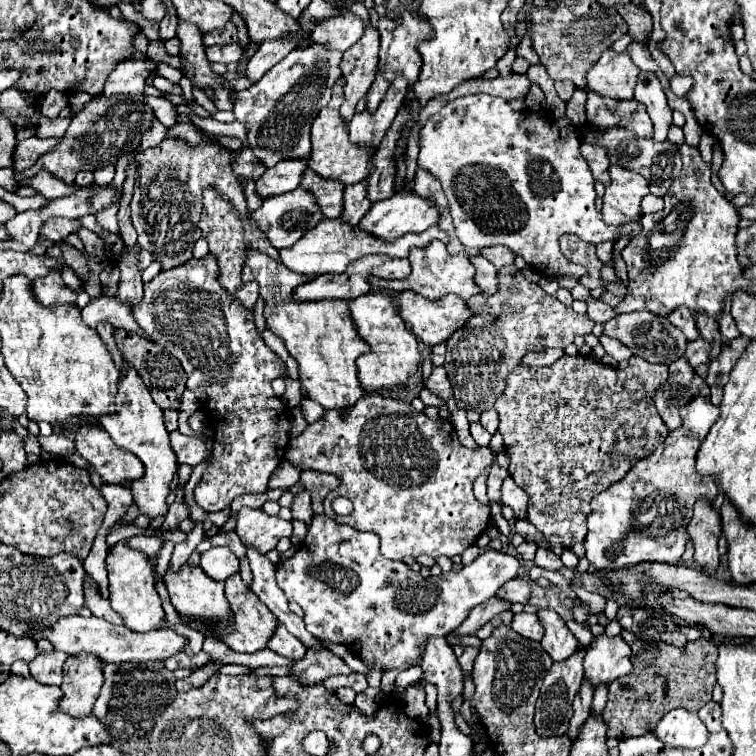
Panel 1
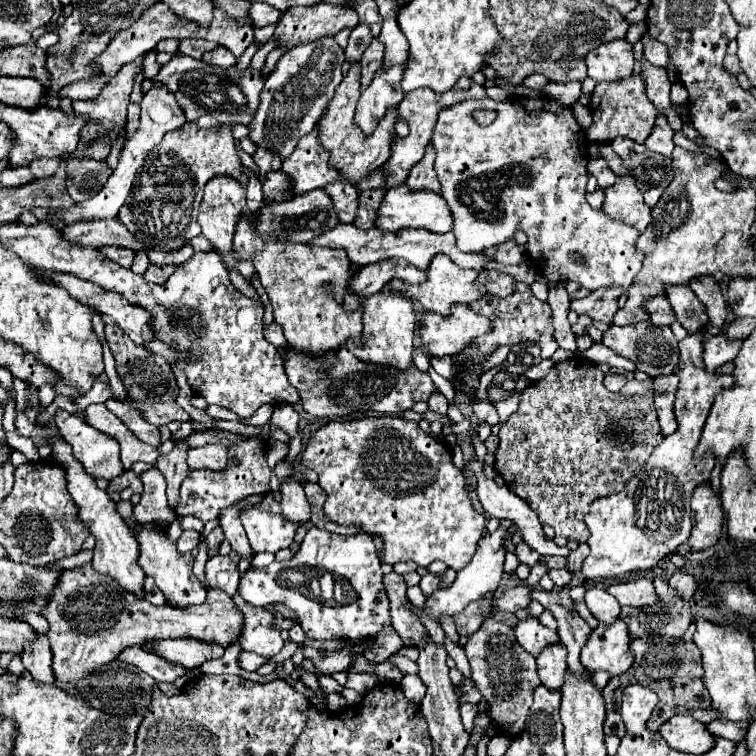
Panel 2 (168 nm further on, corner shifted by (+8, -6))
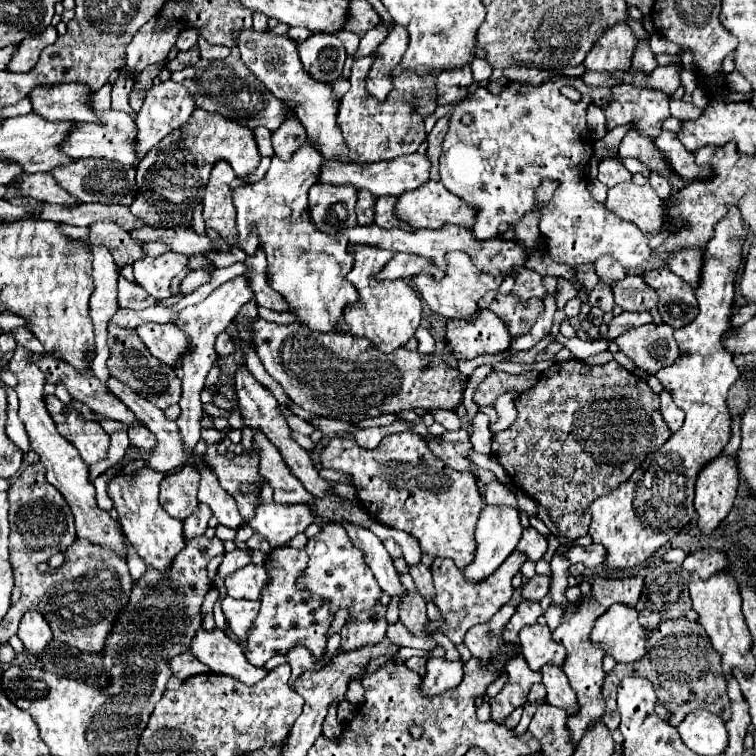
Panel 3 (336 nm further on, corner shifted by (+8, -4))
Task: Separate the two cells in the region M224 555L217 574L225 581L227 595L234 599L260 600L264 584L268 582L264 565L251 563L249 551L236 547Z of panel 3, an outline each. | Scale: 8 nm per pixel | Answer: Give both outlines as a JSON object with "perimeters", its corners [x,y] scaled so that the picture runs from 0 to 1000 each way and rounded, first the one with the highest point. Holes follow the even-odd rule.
{"perimeters":[[[[310,724],[310,728],[302,731],[296,731],[296,738],[288,749],[288,761],[294,767],[298,763],[307,761],[320,750],[329,747],[332,745],[332,734],[329,729],[323,729],[321,726],[315,726]]],[[[331,745],[298,763],[296,769],[302,788],[310,792],[344,794],[349,772],[354,770],[354,761],[348,746]]]]}

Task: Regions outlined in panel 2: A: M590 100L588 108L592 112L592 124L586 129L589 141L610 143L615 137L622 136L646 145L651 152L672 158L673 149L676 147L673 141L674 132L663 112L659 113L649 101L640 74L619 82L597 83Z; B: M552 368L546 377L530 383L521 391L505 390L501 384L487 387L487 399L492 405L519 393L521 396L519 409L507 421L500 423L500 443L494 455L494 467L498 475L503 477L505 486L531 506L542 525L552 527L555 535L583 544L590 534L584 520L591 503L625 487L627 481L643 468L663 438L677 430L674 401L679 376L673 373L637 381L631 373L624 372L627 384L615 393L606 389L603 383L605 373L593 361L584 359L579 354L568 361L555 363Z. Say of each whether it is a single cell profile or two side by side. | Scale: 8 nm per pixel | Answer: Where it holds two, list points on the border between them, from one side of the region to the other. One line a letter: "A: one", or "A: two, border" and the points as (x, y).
A: two, border (659, 113), (654, 118), (654, 123), (644, 144)
B: two, border (653, 378), (653, 404), (659, 430), (664, 436)

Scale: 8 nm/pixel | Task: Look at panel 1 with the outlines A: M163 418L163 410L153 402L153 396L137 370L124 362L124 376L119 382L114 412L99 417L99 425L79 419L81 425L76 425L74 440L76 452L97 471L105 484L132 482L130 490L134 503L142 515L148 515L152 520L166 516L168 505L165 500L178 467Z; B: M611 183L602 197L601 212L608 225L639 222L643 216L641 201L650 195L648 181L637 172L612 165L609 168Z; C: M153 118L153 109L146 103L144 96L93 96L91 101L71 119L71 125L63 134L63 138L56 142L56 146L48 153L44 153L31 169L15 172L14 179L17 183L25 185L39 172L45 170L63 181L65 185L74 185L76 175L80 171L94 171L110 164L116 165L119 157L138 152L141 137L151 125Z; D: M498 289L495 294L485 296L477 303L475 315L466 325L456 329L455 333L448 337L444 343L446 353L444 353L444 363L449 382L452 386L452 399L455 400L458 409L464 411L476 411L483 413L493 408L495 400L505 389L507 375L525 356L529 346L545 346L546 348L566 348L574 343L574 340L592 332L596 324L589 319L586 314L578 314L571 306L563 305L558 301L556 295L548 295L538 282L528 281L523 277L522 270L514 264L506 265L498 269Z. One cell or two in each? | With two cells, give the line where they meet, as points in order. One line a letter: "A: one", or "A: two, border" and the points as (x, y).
A: two, border (98, 425), (107, 432), (120, 448), (132, 452), (143, 465), (142, 475), (131, 481)
B: one
C: one
D: one

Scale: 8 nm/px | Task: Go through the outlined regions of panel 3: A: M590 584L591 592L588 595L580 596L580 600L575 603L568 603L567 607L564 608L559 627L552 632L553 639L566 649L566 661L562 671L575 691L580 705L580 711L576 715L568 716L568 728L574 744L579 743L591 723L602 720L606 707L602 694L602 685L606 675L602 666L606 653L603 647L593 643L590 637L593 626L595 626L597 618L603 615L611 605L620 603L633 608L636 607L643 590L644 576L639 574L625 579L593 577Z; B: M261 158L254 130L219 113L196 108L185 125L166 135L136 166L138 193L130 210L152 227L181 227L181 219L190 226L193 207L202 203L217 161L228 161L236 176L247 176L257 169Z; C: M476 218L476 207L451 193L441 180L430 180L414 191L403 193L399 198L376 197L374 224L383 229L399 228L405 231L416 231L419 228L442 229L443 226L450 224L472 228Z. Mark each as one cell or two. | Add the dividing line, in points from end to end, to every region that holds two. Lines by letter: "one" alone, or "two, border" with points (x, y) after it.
A: one
B: one
C: two, border (398, 198), (395, 201), (395, 213), (415, 230)

